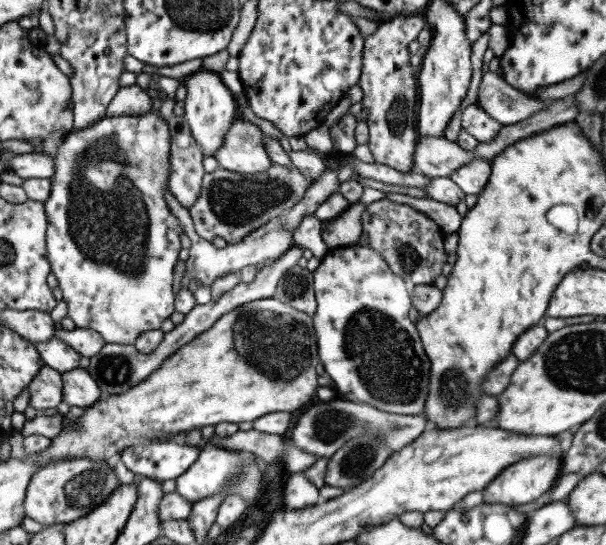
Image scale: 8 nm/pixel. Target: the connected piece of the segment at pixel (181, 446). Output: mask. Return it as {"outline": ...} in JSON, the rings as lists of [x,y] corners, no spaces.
{"outline":[[[143,442],[141,444],[129,445],[119,451],[119,460],[125,464],[125,467],[135,476],[149,477],[153,481],[167,481],[179,477],[187,468],[189,468],[199,456],[199,447],[189,447],[184,443],[175,442]]]}

